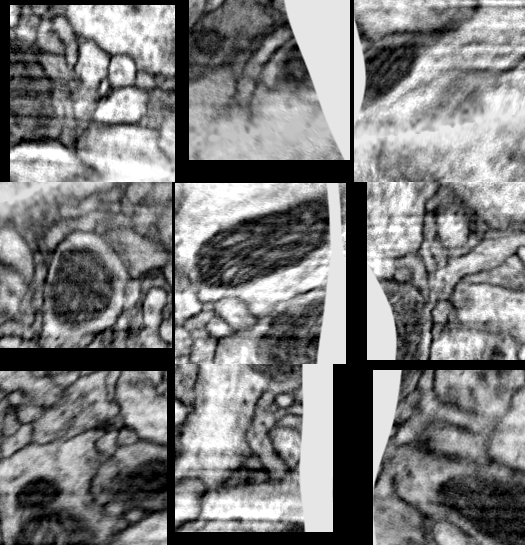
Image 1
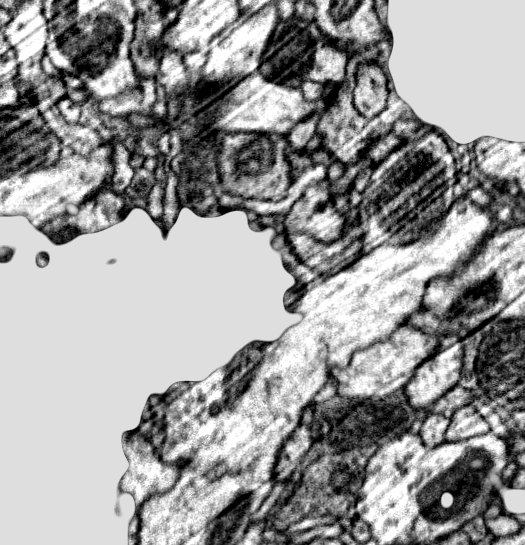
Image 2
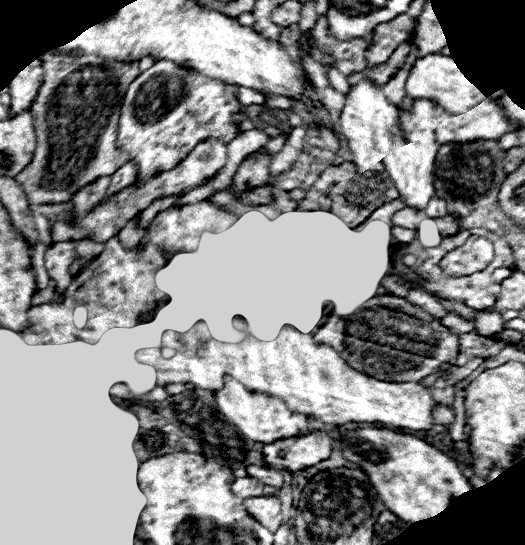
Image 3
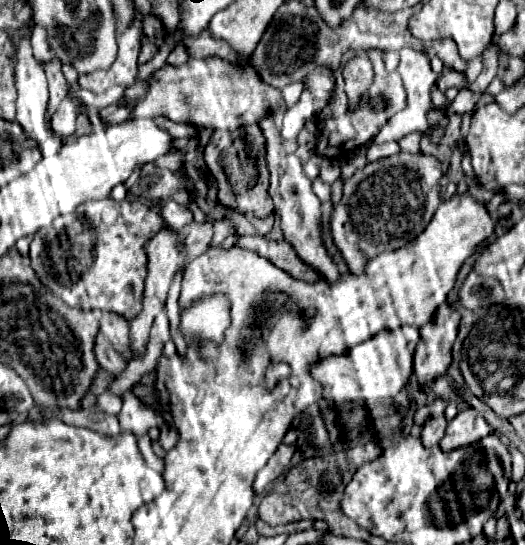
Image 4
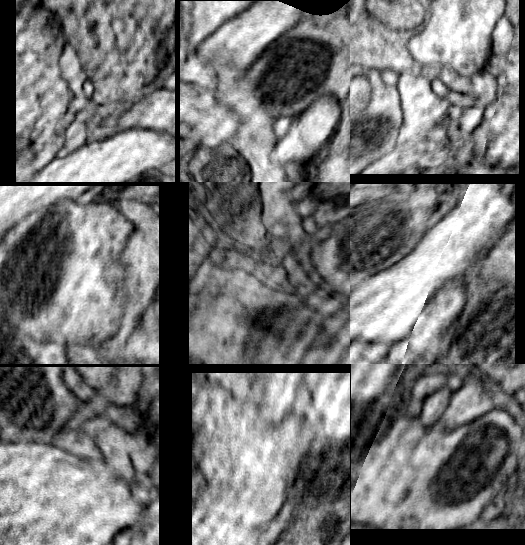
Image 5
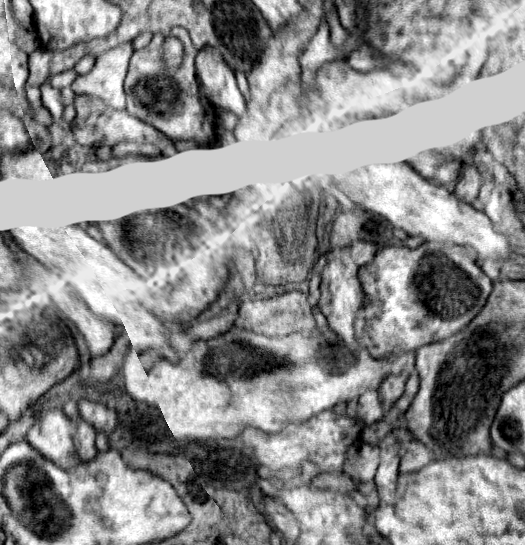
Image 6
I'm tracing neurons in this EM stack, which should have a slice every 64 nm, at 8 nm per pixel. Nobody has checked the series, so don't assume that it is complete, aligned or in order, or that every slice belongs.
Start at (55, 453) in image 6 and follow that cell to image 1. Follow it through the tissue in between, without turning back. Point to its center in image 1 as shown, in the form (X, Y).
(92, 62)

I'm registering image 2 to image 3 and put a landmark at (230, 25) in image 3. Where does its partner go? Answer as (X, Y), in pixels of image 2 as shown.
(56, 164)

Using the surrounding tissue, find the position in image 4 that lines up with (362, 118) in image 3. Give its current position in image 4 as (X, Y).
(185, 98)

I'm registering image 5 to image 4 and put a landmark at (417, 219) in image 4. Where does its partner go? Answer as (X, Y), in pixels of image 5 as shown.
(403, 244)

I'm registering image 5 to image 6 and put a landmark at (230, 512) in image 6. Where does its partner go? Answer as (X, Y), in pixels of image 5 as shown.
(309, 528)

